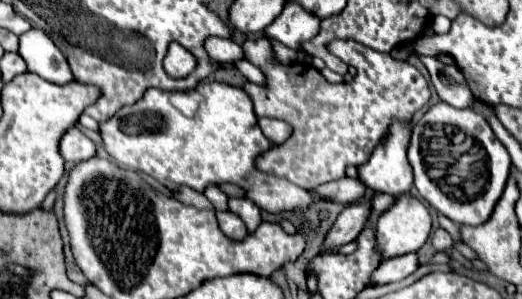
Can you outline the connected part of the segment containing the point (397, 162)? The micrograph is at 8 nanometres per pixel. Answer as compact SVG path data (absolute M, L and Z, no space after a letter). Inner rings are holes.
M394 121L392 123L388 135L372 151L368 163L364 163L358 169L358 177L364 181L366 187L370 187L372 191L386 191L386 193L392 193L392 195L406 195L406 193L410 193L410 189L414 187L412 165L408 163L408 157L406 157L408 145L410 145L410 137L412 137L412 121L408 121L408 123Z

